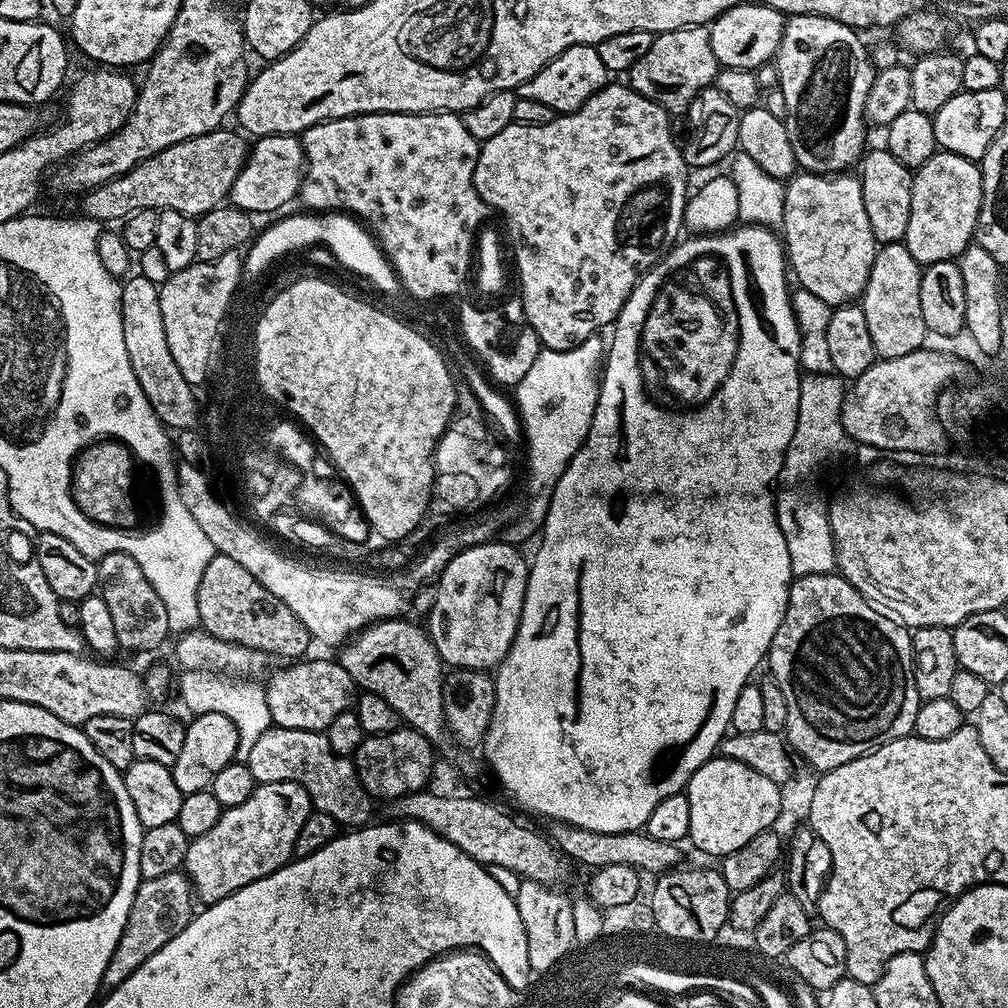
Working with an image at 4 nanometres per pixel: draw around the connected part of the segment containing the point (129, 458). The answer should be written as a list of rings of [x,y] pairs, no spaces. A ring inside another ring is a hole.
[[[101,438],[89,444],[72,465],[72,497],[78,510],[107,528],[135,529],[136,492],[132,489],[135,467],[134,457],[126,444],[111,438]]]

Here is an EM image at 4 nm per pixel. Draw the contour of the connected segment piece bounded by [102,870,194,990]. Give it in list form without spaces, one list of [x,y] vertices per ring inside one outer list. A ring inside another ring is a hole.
[[[175,870],[160,878],[141,879],[128,905],[128,917],[121,927],[118,946],[112,948],[110,962],[104,964],[106,974],[102,974],[103,987],[108,990],[116,988],[126,982],[126,978],[130,978],[130,974],[134,974],[134,970],[146,962],[146,958],[158,954],[158,950],[162,950],[162,946],[166,946],[166,942],[170,942],[170,938],[179,934],[192,920],[192,904],[194,893],[183,871]]]

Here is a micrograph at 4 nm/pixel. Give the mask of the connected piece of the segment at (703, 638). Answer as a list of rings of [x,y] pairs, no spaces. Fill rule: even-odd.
[[[741,223],[739,226],[733,226],[727,230],[692,234],[687,238],[689,240],[684,238],[676,242],[665,255],[661,256],[659,261],[652,265],[647,273],[640,277],[611,325],[612,341],[610,339],[607,341],[606,355],[602,360],[602,375],[598,380],[596,409],[590,422],[590,430],[584,444],[576,451],[574,458],[566,466],[562,478],[558,478],[558,486],[552,495],[552,501],[544,519],[542,535],[539,537],[539,540],[541,539],[540,549],[536,552],[536,561],[531,561],[528,570],[528,585],[525,590],[525,602],[521,610],[520,625],[517,626],[512,648],[494,672],[496,682],[494,714],[488,727],[488,733],[484,735],[482,745],[482,756],[490,772],[496,775],[496,780],[504,787],[505,794],[522,811],[529,812],[532,816],[545,816],[548,822],[573,824],[574,826],[582,826],[582,830],[594,830],[602,834],[641,831],[645,822],[650,818],[651,812],[654,811],[654,806],[658,806],[658,802],[662,802],[662,798],[670,798],[670,794],[684,792],[690,777],[706,761],[717,755],[721,740],[730,732],[736,693],[750,683],[751,676],[748,675],[759,664],[761,667],[765,663],[770,642],[786,614],[788,589],[792,587],[794,579],[790,566],[790,550],[786,550],[786,538],[782,538],[782,530],[776,521],[774,487],[772,488],[776,475],[781,475],[784,456],[788,453],[788,447],[794,438],[794,430],[798,422],[798,398],[800,397],[800,378],[802,375],[799,364],[799,328],[792,309],[792,292],[790,287],[788,288],[790,272],[786,267],[786,248],[781,237],[773,229],[764,228],[761,224]],[[548,688],[560,688],[560,694],[558,694],[560,700],[548,700],[548,708],[552,708],[552,720],[548,720],[548,724],[552,724],[552,728],[548,728],[548,724],[544,724],[544,716],[540,716],[540,712],[544,712],[544,700],[536,700],[536,696],[548,696]]]

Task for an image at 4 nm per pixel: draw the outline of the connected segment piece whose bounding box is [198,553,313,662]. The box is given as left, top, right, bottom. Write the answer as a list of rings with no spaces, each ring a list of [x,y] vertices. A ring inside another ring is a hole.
[[[220,553],[212,556],[199,582],[198,614],[201,629],[212,637],[238,646],[246,646],[250,650],[262,650],[269,658],[281,656],[284,662],[300,660],[307,653],[304,651],[307,650],[308,644],[313,643],[306,626],[298,622],[294,610],[290,610],[286,602],[274,598],[274,594],[270,594],[270,590],[266,590],[266,586],[262,586],[262,582],[258,582],[258,578],[254,578],[254,574],[250,574],[250,570],[246,570],[239,562],[234,561],[234,558],[228,558]]]

